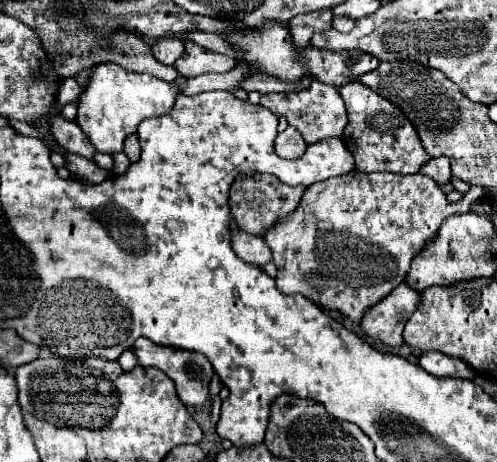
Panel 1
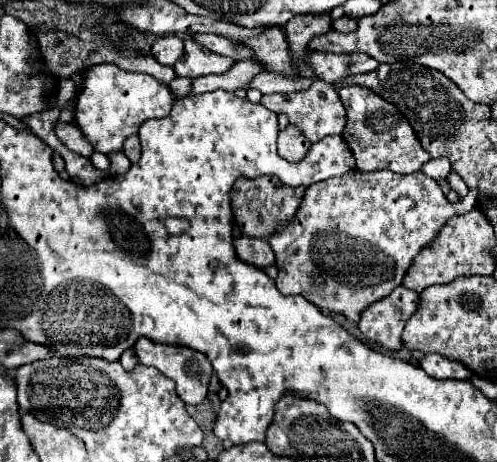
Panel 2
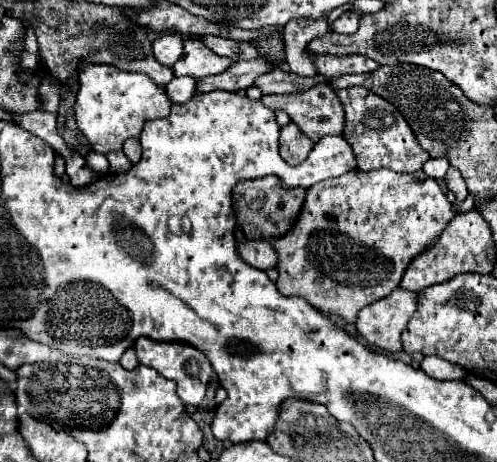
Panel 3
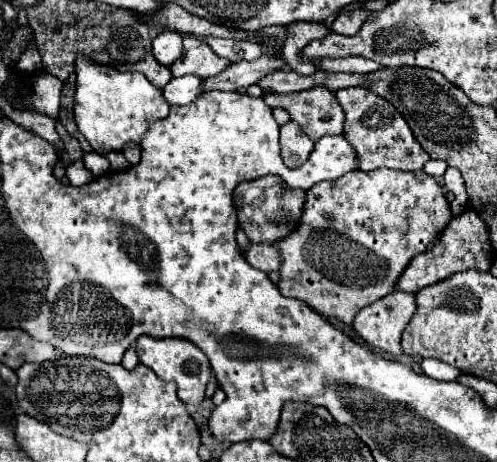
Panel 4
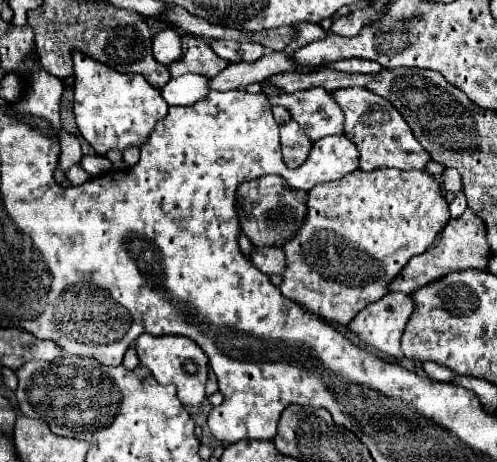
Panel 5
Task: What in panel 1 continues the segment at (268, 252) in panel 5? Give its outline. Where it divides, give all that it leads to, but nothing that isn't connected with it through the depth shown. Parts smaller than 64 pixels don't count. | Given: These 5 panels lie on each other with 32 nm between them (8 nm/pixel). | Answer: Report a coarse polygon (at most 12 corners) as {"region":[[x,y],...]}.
{"region":[[232,236],[232,248],[244,262],[264,266],[272,250],[260,236]]}

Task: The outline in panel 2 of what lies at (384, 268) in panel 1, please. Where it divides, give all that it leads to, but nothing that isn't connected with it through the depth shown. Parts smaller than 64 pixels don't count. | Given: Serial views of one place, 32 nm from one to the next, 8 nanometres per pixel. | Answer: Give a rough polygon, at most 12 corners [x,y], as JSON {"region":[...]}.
{"region":[[424,172],[306,188],[276,288],[358,322],[476,192]]}

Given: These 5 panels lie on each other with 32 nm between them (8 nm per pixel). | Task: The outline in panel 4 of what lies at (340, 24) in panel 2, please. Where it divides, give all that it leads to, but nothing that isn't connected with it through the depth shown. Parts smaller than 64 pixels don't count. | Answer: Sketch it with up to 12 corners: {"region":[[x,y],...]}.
{"region":[[358,8],[340,14],[332,32],[352,36],[372,12]]}

